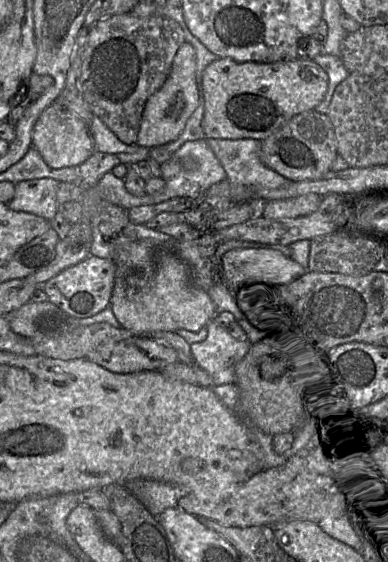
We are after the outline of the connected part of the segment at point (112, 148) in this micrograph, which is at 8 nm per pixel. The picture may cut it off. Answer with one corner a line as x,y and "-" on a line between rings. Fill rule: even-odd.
95,116
88,124
88,127
94,140
95,151
106,154
135,153
138,155
138,162
148,160
149,158
154,159
153,157
149,157
151,149
140,148
135,144
124,144
99,118

